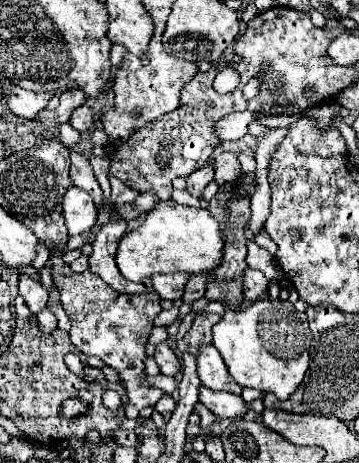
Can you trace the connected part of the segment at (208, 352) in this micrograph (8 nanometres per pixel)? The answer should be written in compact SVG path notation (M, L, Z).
M213 345L201 347L201 355L197 357L197 373L207 389L241 395L241 387L229 379L229 371L225 371L225 363L221 363L221 355L217 355L217 349Z

